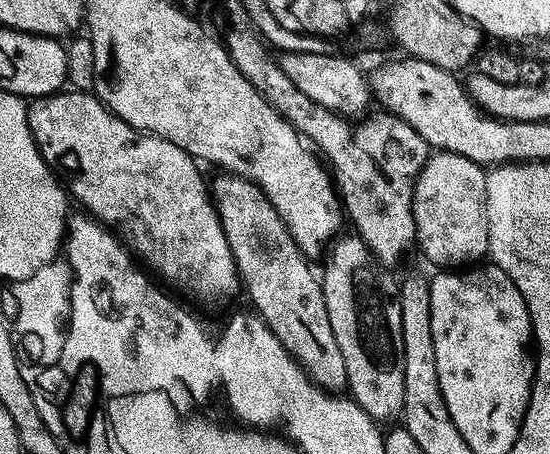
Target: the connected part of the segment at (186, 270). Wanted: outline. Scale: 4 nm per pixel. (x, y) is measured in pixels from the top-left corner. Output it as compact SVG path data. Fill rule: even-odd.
M62 91L51 97L38 97L28 106L31 135L35 139L39 151L43 155L43 159L63 178L68 192L72 194L76 200L78 197L78 199L98 217L94 217L98 222L104 223L110 230L120 234L124 242L127 245L129 243L130 246L128 245L128 248L132 250L138 258L141 256L155 272L163 276L167 282L173 284L179 292L186 293L187 296L194 297L195 300L202 301L205 305L221 305L224 301L231 300L237 292L240 294L243 289L241 274L237 270L237 261L233 258L233 251L229 246L229 239L225 234L225 224L221 222L218 206L211 196L210 186L207 184L207 181L205 185L205 177L201 174L202 166L173 143L167 142L163 140L163 138L149 136L148 133L138 132L136 129L133 129L128 123L124 122L123 119L113 114L108 107L105 106L104 102L92 92L69 92L70 91Z

